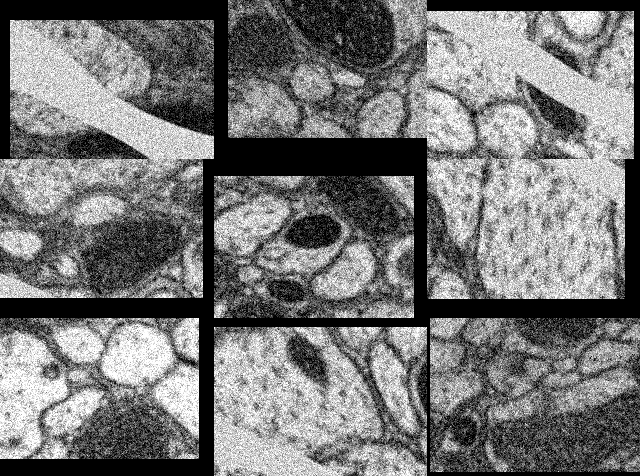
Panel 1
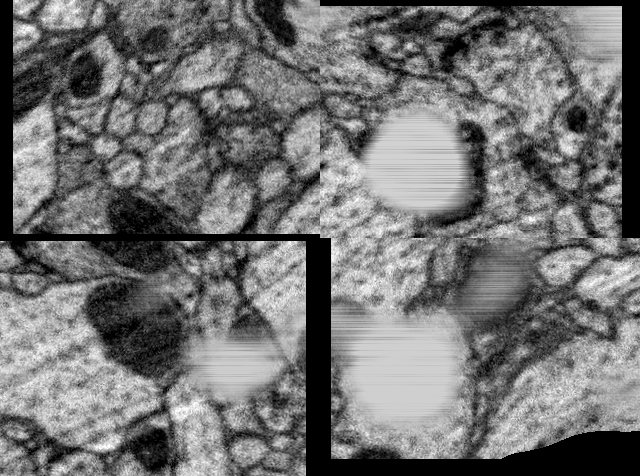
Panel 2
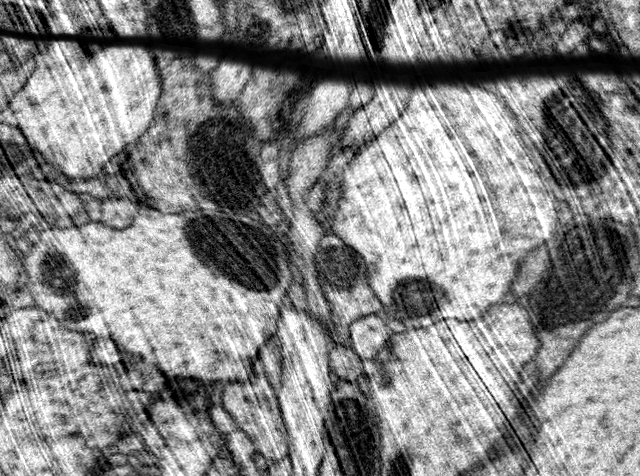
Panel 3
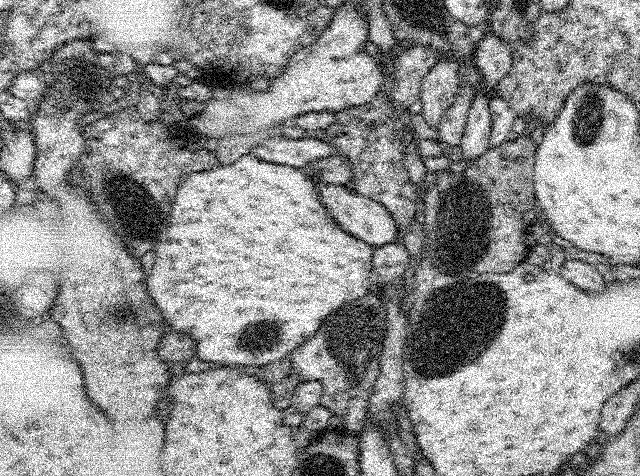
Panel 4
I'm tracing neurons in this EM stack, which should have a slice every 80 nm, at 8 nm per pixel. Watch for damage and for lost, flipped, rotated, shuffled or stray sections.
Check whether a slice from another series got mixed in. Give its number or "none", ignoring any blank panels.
1

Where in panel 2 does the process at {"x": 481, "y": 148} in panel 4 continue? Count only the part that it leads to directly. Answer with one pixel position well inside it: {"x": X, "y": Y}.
{"x": 123, "y": 173}

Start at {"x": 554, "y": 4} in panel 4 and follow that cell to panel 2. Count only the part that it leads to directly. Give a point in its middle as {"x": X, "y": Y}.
{"x": 69, "y": 0}

